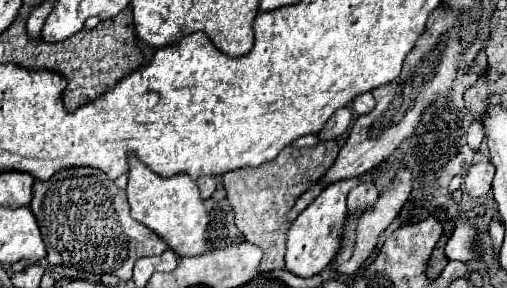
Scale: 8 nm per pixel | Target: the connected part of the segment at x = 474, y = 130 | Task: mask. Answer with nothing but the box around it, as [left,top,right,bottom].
[468,121,484,151]

